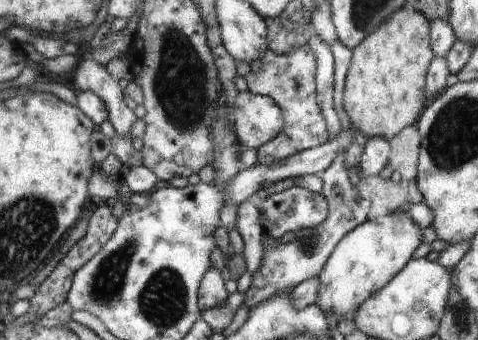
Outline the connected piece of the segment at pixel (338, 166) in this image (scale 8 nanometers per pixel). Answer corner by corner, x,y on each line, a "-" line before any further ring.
344,153
323,173
322,179
323,189
319,194
325,199
328,208
325,221
313,231
297,232
295,242
293,239
285,239
281,244
275,242
271,250
265,251
261,264
251,279
251,287
245,292
244,301
250,309
278,294
289,294
303,281
319,276
341,240
369,219
370,201
363,199
357,185
351,183
350,175
344,167

